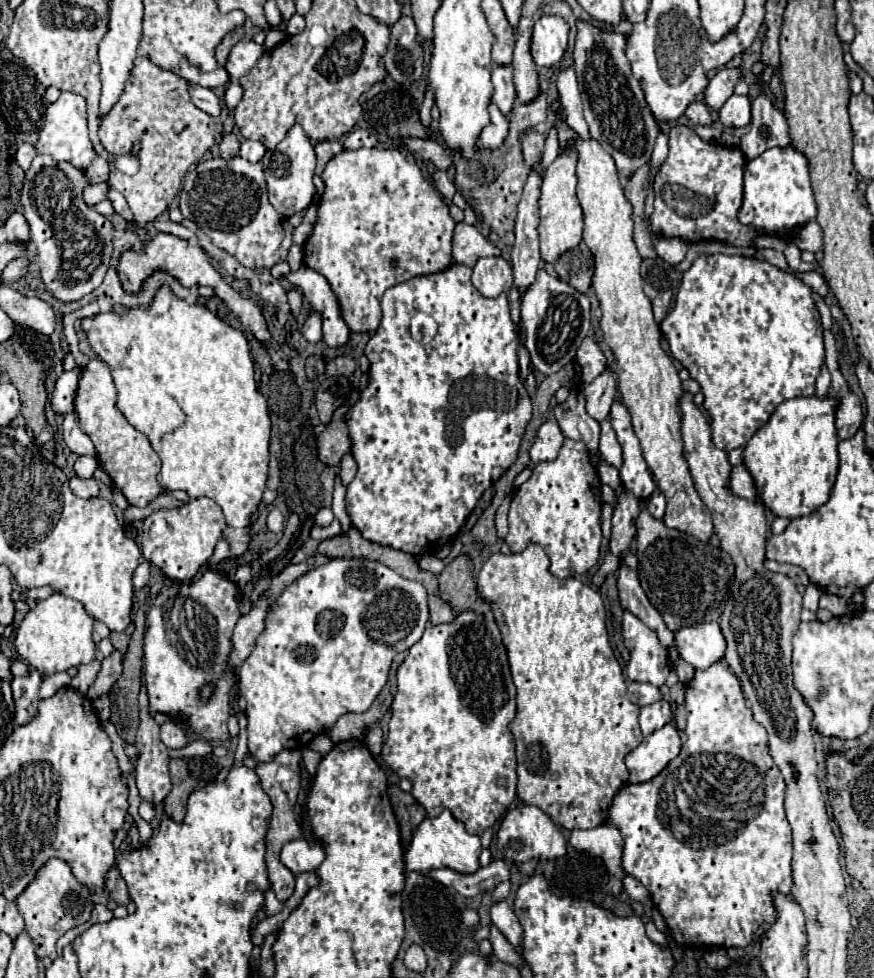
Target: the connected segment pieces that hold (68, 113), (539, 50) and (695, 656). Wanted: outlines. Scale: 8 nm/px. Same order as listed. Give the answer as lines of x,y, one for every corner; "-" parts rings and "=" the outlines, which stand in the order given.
62,93
56,103
46,109
44,125
40,129
40,139
36,143
38,153
48,153
56,157
56,161
72,163
76,169
84,171
94,159
94,147
88,139
86,127
86,101
74,93
=
542,15
534,23
530,53
538,67
554,67
564,57
568,45
568,23
558,15
=
712,621
680,629
680,633
676,633
676,647
680,657
694,669
708,669
724,657
726,639
720,631
720,625

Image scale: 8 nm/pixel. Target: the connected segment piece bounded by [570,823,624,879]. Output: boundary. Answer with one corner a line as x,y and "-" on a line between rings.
604,823
594,829
584,829
584,831
574,829
570,833
570,845
578,851
588,851
592,855
602,857
610,873
614,873
618,879
624,877
624,871
620,869
620,855
624,849
624,839
614,825

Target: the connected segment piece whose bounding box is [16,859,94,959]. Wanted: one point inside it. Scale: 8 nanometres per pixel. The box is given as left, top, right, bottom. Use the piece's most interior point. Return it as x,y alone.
54,902

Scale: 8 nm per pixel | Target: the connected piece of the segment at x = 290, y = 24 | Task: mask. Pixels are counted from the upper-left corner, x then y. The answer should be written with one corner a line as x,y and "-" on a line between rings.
296,13
296,15
292,15
292,19
284,23
286,35
290,35
290,37
292,37
292,35
302,33
302,31
304,31
304,27
306,27
306,25
304,25
304,17
302,17
302,15
298,15
298,13

